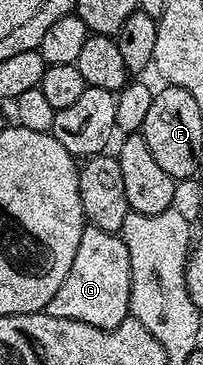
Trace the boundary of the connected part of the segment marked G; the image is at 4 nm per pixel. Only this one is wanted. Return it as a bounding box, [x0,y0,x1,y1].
[43,226,131,328]

